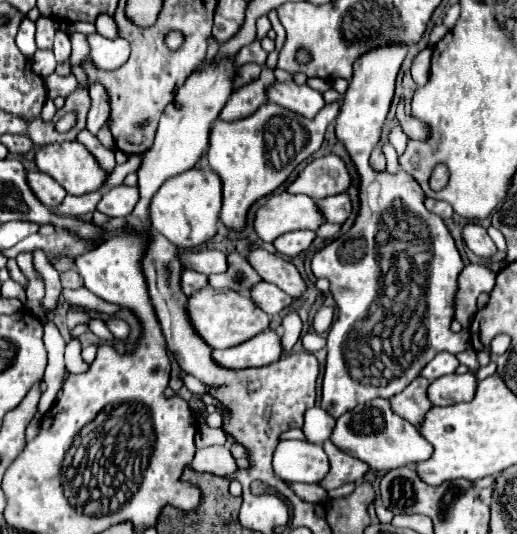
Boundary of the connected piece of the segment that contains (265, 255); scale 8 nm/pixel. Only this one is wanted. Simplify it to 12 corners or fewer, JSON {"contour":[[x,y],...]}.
{"contour":[[266,250],[248,260],[266,282],[292,298],[304,296],[302,274],[290,260]]}

